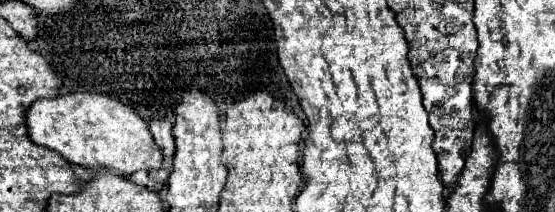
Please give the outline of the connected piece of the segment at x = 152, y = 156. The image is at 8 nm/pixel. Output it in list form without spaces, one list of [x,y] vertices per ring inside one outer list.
[[[70,92],[70,94],[58,94],[54,98],[40,98],[26,112],[26,128],[28,128],[32,142],[36,142],[44,148],[56,150],[68,162],[90,168],[90,170],[110,168],[122,176],[130,176],[136,170],[152,170],[152,168],[158,170],[162,166],[162,152],[154,144],[148,124],[130,106],[126,106],[120,100],[114,100],[110,96],[104,96],[104,94]]]

